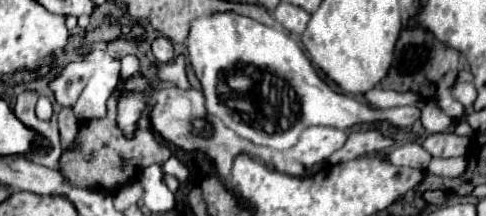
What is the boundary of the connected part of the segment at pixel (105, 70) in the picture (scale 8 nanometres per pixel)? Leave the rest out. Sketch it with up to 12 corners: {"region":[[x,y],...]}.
{"region":[[93,46],[97,62],[73,112],[79,120],[107,114],[121,78],[121,60]]}

